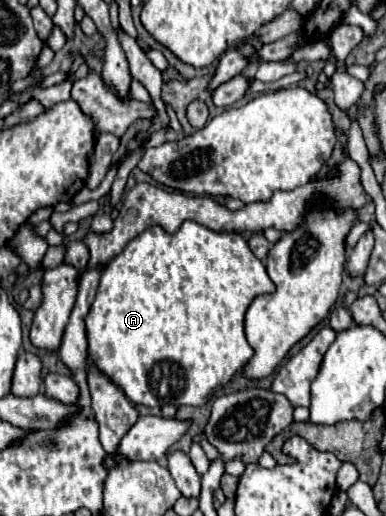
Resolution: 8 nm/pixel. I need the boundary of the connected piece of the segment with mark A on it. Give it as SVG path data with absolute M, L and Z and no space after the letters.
M184 221L176 233L166 233L162 227L154 225L154 227L146 229L144 233L140 233L136 239L132 239L124 247L124 251L120 255L116 255L102 271L96 299L88 311L88 317L84 319L86 333L88 333L88 357L90 357L90 361L96 361L96 367L104 369L104 373L108 373L108 377L112 377L112 381L116 381L116 385L120 385L120 389L124 389L124 395L134 405L146 405L146 407L162 407L164 403L178 405L178 407L180 405L202 405L202 403L206 403L208 395L216 387L228 383L232 379L232 375L238 373L242 369L242 365L246 365L246 361L252 357L252 347L248 345L246 335L244 335L244 313L254 297L274 293L274 289L276 287L268 279L266 267L262 265L260 259L256 259L252 255L248 243L238 233L214 233L214 231L198 225L196 221Z

